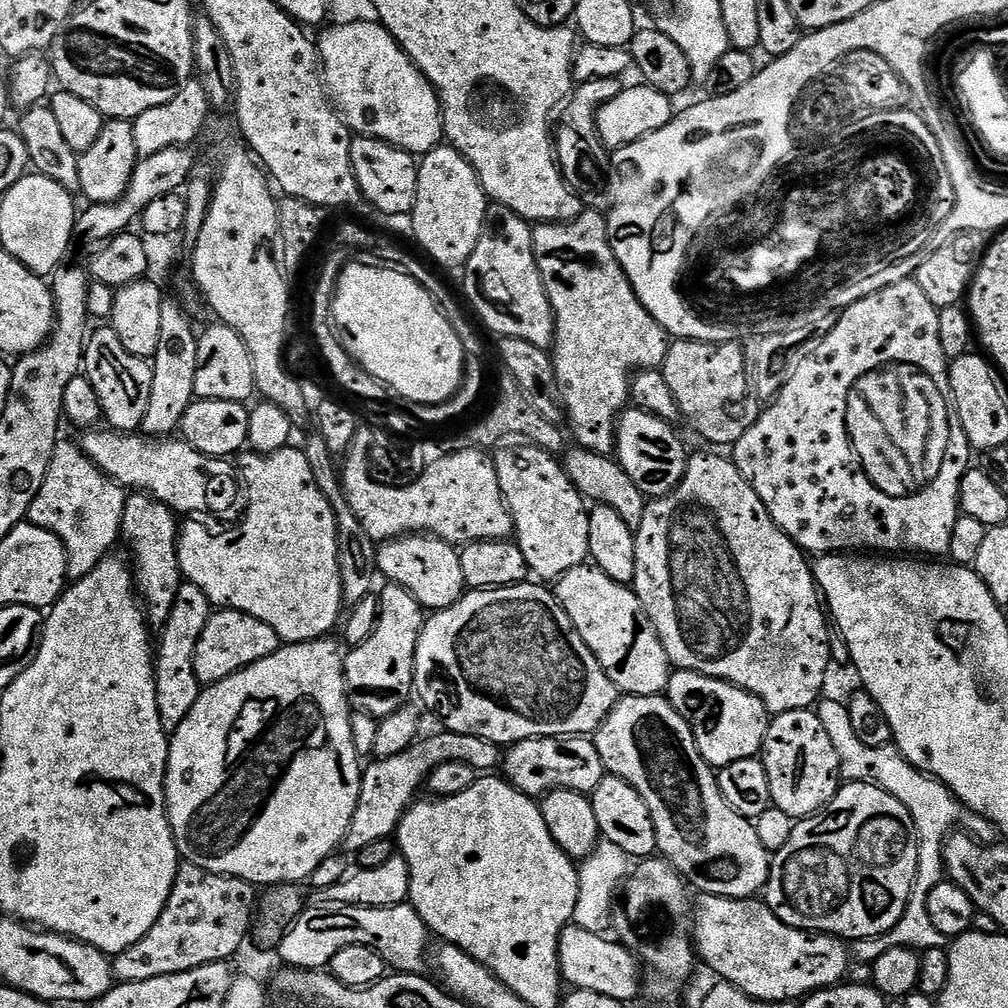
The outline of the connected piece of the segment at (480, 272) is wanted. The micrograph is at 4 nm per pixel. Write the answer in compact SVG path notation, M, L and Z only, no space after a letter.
M489 203L478 246L474 246L474 254L462 268L464 292L472 303L471 311L480 315L479 323L497 332L497 337L522 338L548 350L556 338L556 319L536 265L532 229L533 225L514 210Z

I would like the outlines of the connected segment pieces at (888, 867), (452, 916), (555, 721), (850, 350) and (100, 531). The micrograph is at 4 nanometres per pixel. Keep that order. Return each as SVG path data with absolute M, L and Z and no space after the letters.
M867 782L862 784L845 783L826 807L820 809L814 816L801 819L797 823L794 834L790 834L790 842L786 842L786 846L782 846L782 850L774 853L770 877L771 887L766 892L766 903L770 910L774 910L774 914L778 918L782 918L782 922L786 922L786 926L801 928L803 932L818 932L829 936L839 936L845 942L869 940L872 936L885 936L890 930L894 930L894 926L898 926L898 922L908 905L908 899L916 881L919 845L920 839L916 837L914 822L906 810L906 806L902 806L902 802L898 802L898 798L886 794L886 790L882 790L876 784Z
M496 774L481 775L475 784L453 796L428 798L432 800L417 799L402 818L399 828L396 829L394 840L395 843L400 843L399 855L403 856L404 861L410 866L408 900L412 909L420 915L422 922L428 927L429 933L433 937L441 936L444 944L458 946L466 954L482 962L482 966L489 968L507 988L514 990L514 994L518 994L522 1002L531 1005L534 1000L532 996L548 996L552 992L552 987L556 983L558 985L561 983L560 936L565 928L573 923L572 915L574 906L578 902L580 874L574 861L562 851L558 842L554 842L546 826L546 818L542 818L540 813L539 803L525 792L519 792L513 784L508 783L507 779L497 776Z
M525 582L523 584L513 584L510 588L482 588L479 590L465 591L454 606L433 611L425 619L424 629L418 640L418 650L416 651L416 678L414 681L414 692L420 700L432 712L440 715L440 720L445 729L449 732L457 732L462 735L474 735L480 739L499 746L511 746L519 740L533 740L535 736L588 736L595 733L600 727L600 723L610 714L610 710L616 707L618 690L610 682L610 678L602 670L598 658L582 642L582 634L574 630L574 622L566 614L566 610L556 599L555 591L548 592L539 583Z
M914 278L895 282L895 284L886 286L874 294L866 294L866 298L858 298L858 302L854 302L854 306L845 308L843 312L835 317L834 323L836 325L829 332L825 331L821 335L816 347L808 355L801 356L796 361L786 386L782 386L782 390L776 395L776 399L771 401L761 411L760 417L754 422L754 426L750 426L750 430L746 430L746 434L742 434L742 438L738 438L738 442L731 449L730 459L736 465L736 469L742 474L742 478L746 478L746 482L750 482L754 494L758 494L758 498L762 498L762 506L766 506L770 518L774 518L777 526L800 547L801 552L805 554L833 554L832 552L836 552L835 554L860 554L863 552L868 554L923 554L928 558L940 558L947 553L950 546L950 534L954 530L954 522L962 514L960 511L960 483L964 475L968 473L970 467L968 459L974 455L974 452L968 443L966 434L962 430L962 422L956 413L956 405L952 403L952 391L950 390L950 378L948 377L950 361L948 355L942 350L942 342L938 338L939 317L940 309L934 306L934 302L930 302L930 298L926 298L922 286L918 286L918 282Z
M61 439L57 441L55 452L51 458L51 464L47 470L47 476L43 480L42 489L31 503L27 521L34 525L42 526L51 532L58 534L61 542L67 550L67 570L71 581L80 580L98 566L98 562L111 553L114 542L119 541L121 535L121 518L124 513L127 500L125 489L116 481L109 479L103 471L87 455L75 441Z

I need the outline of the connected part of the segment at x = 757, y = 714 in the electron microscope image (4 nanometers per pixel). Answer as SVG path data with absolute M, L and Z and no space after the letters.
M673 671L668 678L666 699L669 704L682 714L682 718L688 723L688 729L696 739L698 750L702 758L713 768L719 770L730 766L730 762L742 762L742 758L751 756L759 757L764 746L764 736L768 732L770 713L754 694L745 689L737 688L729 684L727 680L708 677L706 674L686 671Z

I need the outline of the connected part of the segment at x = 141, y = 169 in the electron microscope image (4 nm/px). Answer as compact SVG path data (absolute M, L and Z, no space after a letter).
M185 146L182 148L167 148L166 150L158 150L158 154L152 154L136 161L136 169L128 183L128 189L125 190L121 200L115 200L112 204L92 204L88 209L79 213L75 231L81 236L84 235L84 240L88 244L96 244L92 246L103 246L108 241L113 240L119 232L127 232L139 221L140 216L146 210L146 206L150 206L150 202L154 202L154 198L162 198L163 196L171 196L181 191L180 187L187 182L192 176L192 151L191 147Z

